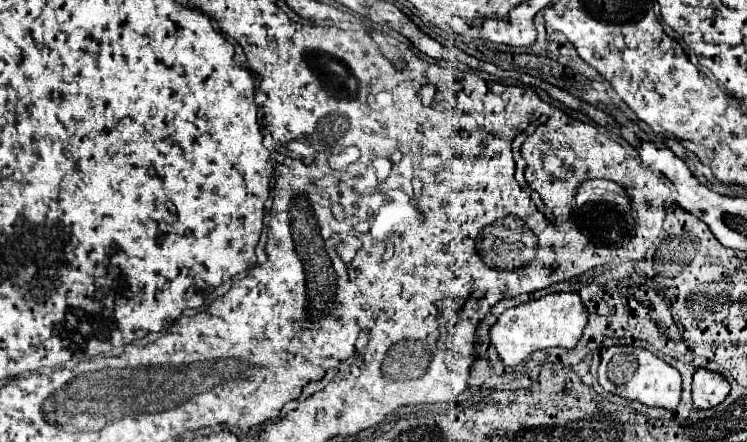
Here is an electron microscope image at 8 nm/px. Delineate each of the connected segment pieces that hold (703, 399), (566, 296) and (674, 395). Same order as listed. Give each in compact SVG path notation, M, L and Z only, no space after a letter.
M698 369L692 383L692 401L698 409L710 409L720 405L730 393L728 381L714 371Z
M552 293L538 301L528 301L506 309L490 327L490 345L498 351L498 357L504 365L516 367L536 349L576 347L586 323L588 311L582 305L578 293Z
M614 345L608 347L602 353L602 361L598 367L598 383L602 385L604 391L630 399L630 401L640 401L642 405L650 407L662 407L666 411L674 411L676 405L680 403L680 391L682 391L682 379L680 373L652 355L650 351L638 349L638 347L628 347L628 345Z

